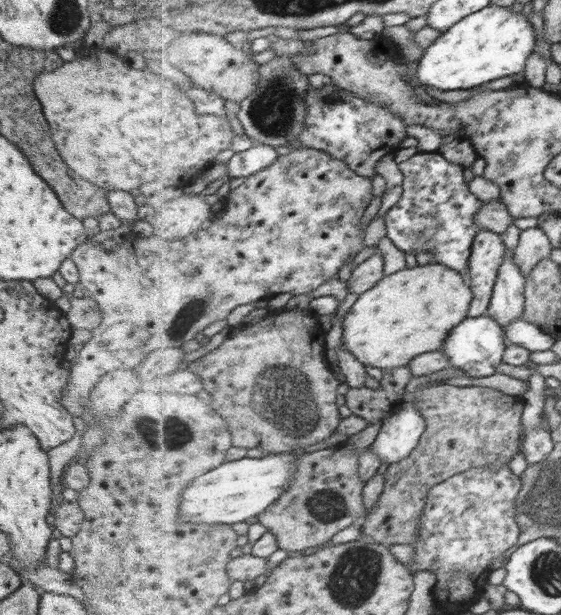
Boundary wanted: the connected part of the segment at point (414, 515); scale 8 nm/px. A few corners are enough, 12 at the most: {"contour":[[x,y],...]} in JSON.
{"contour":[[415,384],[428,429],[362,537],[413,545],[428,493],[524,451],[526,399]]}

